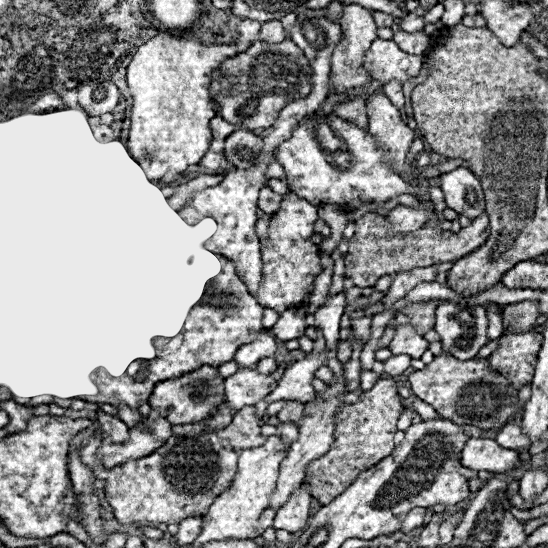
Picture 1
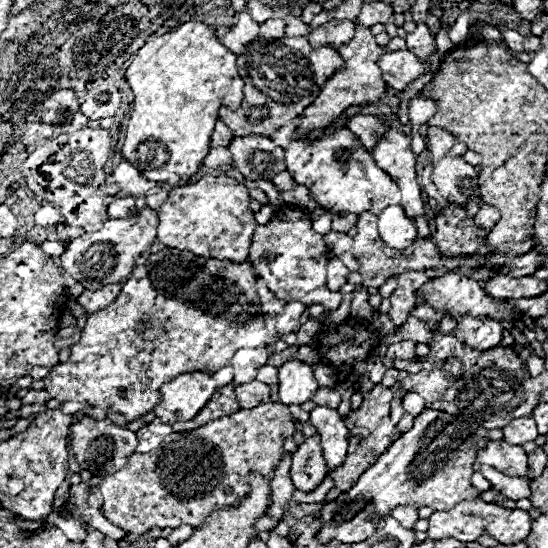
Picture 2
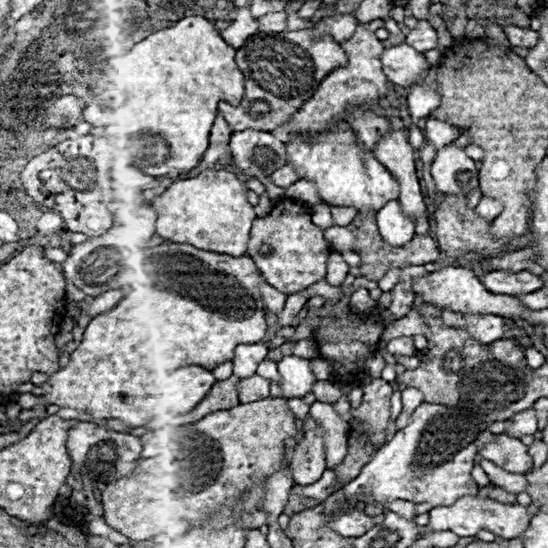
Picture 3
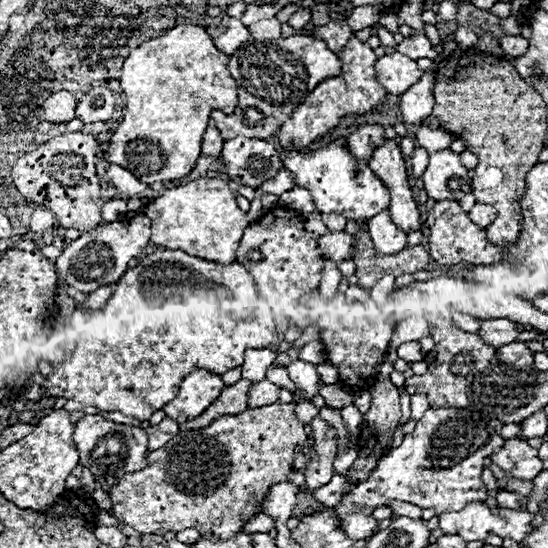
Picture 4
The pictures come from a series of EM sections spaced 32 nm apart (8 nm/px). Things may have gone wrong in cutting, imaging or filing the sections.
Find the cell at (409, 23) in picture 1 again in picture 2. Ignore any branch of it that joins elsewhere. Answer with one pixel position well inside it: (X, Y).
(420, 42)

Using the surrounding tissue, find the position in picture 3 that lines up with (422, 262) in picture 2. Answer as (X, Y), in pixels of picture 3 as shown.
(422, 256)

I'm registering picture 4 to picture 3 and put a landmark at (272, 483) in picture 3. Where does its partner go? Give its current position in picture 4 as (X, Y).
(280, 487)

